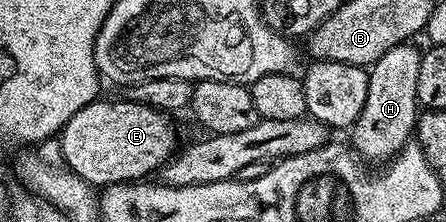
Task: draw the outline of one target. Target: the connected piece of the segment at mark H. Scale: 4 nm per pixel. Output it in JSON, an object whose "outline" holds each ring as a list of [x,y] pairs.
{"outline":[[[414,43],[397,45],[392,51],[384,51],[376,63],[369,66],[368,99],[364,99],[364,111],[352,126],[352,148],[363,162],[385,163],[394,160],[402,148],[411,144],[420,116],[416,83],[420,79],[420,61],[423,50]]]}

